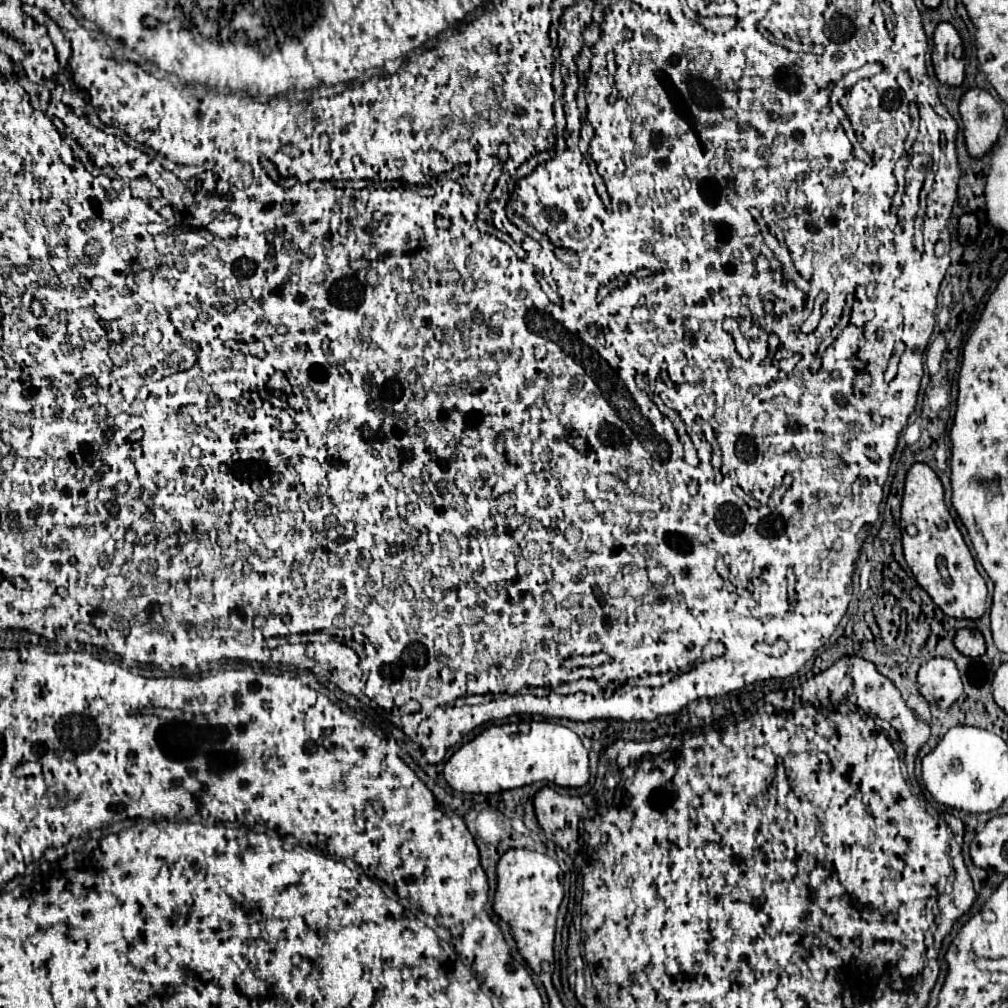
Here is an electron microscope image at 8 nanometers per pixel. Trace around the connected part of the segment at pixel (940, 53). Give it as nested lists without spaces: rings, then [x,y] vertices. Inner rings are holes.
[[[941,22],[933,34],[933,66],[937,80],[947,86],[961,86],[965,78],[965,64],[961,58],[955,58],[955,48],[961,44],[957,30]]]

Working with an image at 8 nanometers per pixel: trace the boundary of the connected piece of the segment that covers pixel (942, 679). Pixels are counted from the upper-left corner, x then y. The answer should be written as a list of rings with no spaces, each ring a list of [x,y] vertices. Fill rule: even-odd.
[[[931,658],[919,668],[917,686],[921,696],[939,708],[949,708],[961,694],[963,684],[955,662],[949,658]]]

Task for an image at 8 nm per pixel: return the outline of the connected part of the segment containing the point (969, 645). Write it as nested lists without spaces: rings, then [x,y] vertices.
[[[963,628],[957,632],[955,636],[955,648],[971,658],[979,658],[985,654],[985,642],[983,642],[983,634],[979,630],[969,630]]]

